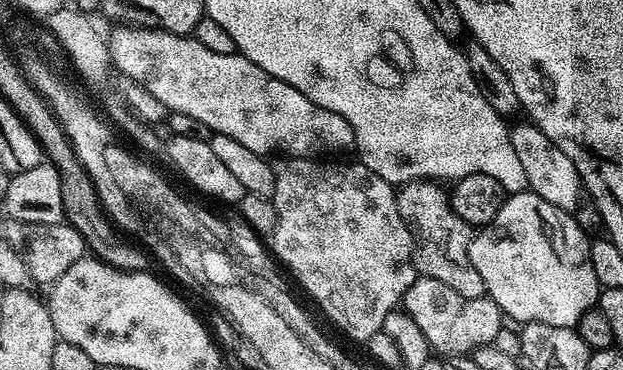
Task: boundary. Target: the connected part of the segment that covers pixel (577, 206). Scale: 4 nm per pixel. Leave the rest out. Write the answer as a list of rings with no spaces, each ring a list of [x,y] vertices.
[[[533,124],[526,126],[510,126],[510,143],[515,149],[516,156],[519,157],[520,164],[523,165],[524,176],[527,187],[531,193],[547,200],[554,207],[567,211],[575,215],[583,230],[593,232],[602,226],[602,217],[593,202],[588,200],[585,186],[580,180],[580,172],[576,172],[576,164],[554,145],[552,140],[540,132],[540,128]]]

